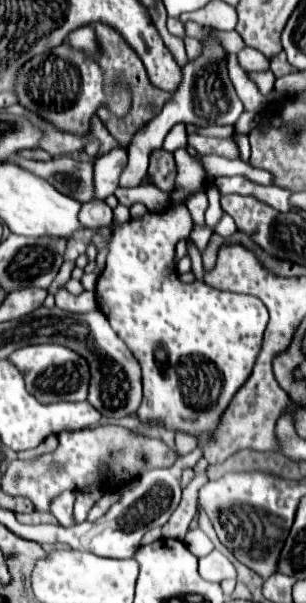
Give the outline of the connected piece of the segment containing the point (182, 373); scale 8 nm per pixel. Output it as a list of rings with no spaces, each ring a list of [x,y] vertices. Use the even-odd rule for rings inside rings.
[[[173,204],[163,212],[147,212],[145,216],[131,218],[123,224],[113,222],[109,226],[109,238],[95,234],[91,240],[97,250],[107,248],[107,266],[99,276],[95,290],[97,304],[107,316],[111,328],[129,346],[143,368],[143,404],[136,415],[145,426],[161,424],[165,430],[193,434],[199,440],[199,446],[185,458],[189,460],[189,466],[199,462],[203,456],[201,444],[207,442],[217,430],[223,410],[227,410],[235,392],[250,376],[269,320],[267,308],[255,296],[221,292],[205,282],[179,282],[173,264],[175,245],[189,237],[193,224],[186,205]]]

